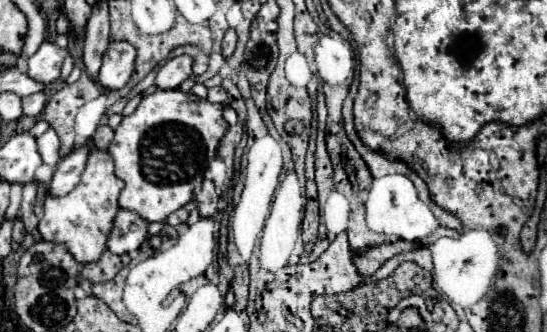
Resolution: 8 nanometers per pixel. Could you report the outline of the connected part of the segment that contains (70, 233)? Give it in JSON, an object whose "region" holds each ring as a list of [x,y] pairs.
{"region":[[[95,150],[93,156],[89,156],[89,164],[81,176],[81,182],[69,194],[53,196],[45,188],[43,218],[37,226],[41,238],[53,244],[63,244],[79,264],[97,262],[107,248],[107,238],[119,210],[117,198],[123,186],[125,182],[119,180],[113,172],[113,158],[109,152]]]}

